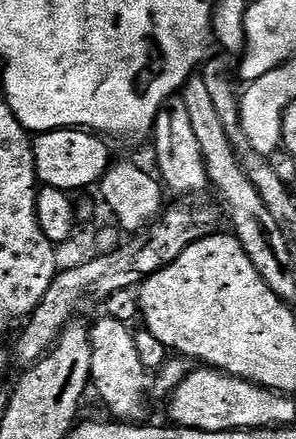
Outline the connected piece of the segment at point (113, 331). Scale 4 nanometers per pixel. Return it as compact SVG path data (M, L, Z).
M103 316L101 320L89 326L92 347L90 380L93 392L94 389L98 392L99 399L118 416L115 418L126 423L141 422L145 418L142 416L148 404L148 371L144 363L140 363L140 351L136 351L134 333L131 326L113 321L111 317Z

